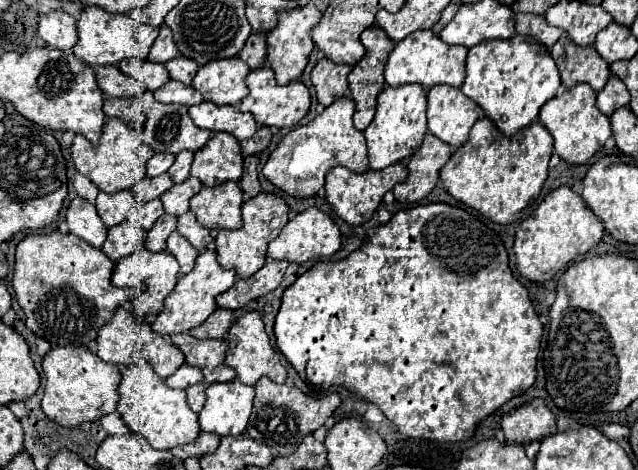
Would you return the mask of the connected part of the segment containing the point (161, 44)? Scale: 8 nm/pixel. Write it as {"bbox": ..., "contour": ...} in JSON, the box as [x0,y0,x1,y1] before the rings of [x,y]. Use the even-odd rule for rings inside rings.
{"bbox":[149,26,179,64],"contour":[[[161,26],[159,30],[159,36],[149,52],[149,62],[159,62],[159,64],[165,64],[169,62],[171,58],[175,58],[179,52],[177,52],[177,46],[173,42],[173,34],[169,30],[169,26]]]}

